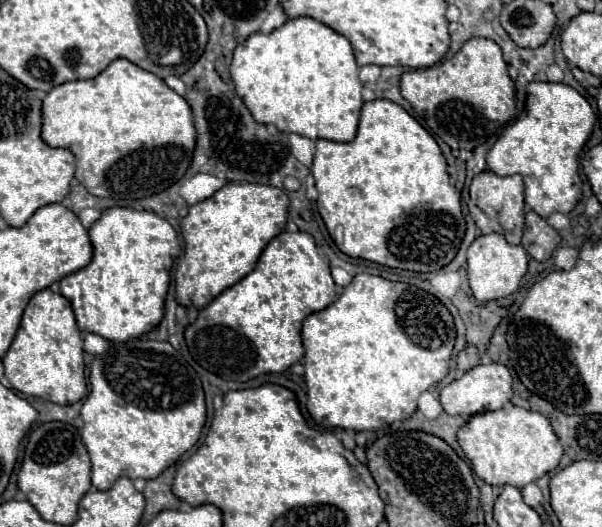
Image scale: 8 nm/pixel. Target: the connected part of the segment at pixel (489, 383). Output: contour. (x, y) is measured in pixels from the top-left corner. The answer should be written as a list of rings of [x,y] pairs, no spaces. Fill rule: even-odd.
[[[489,363],[489,365],[477,365],[477,367],[469,369],[461,379],[445,385],[441,389],[439,401],[441,401],[445,413],[471,417],[471,415],[477,415],[481,411],[501,409],[511,399],[511,395],[513,395],[513,387],[511,387],[509,369],[501,363]]]

